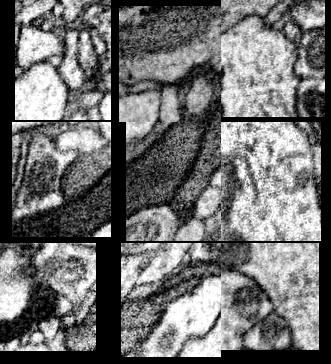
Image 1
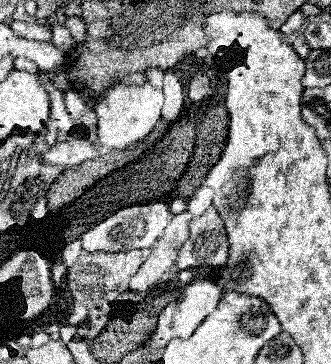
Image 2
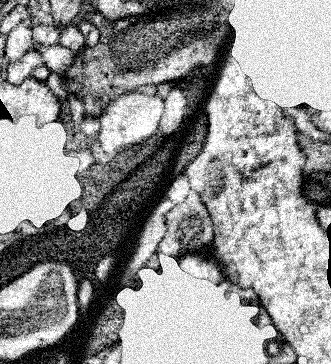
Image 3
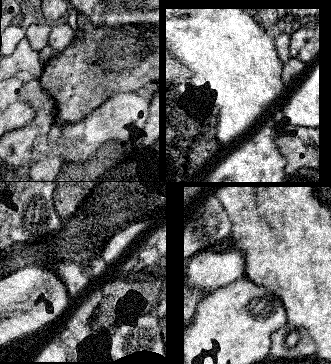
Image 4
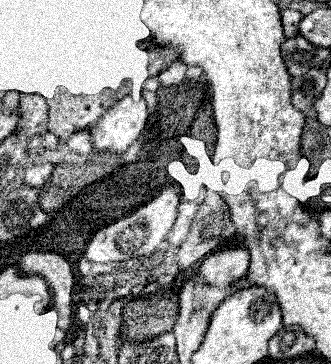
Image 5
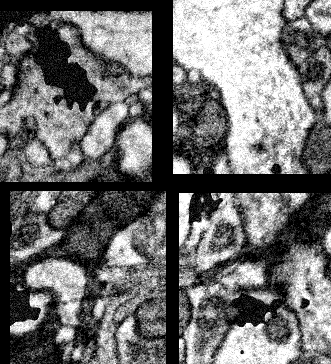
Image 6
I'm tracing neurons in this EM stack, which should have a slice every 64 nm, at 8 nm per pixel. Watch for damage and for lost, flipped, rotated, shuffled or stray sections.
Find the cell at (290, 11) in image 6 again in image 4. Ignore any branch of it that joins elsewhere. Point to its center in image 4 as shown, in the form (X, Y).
(282, 45)

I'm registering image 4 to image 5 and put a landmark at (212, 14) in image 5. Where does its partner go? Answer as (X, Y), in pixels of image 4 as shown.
(210, 47)

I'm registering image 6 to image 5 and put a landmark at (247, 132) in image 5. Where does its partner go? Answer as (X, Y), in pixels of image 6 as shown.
(261, 124)

